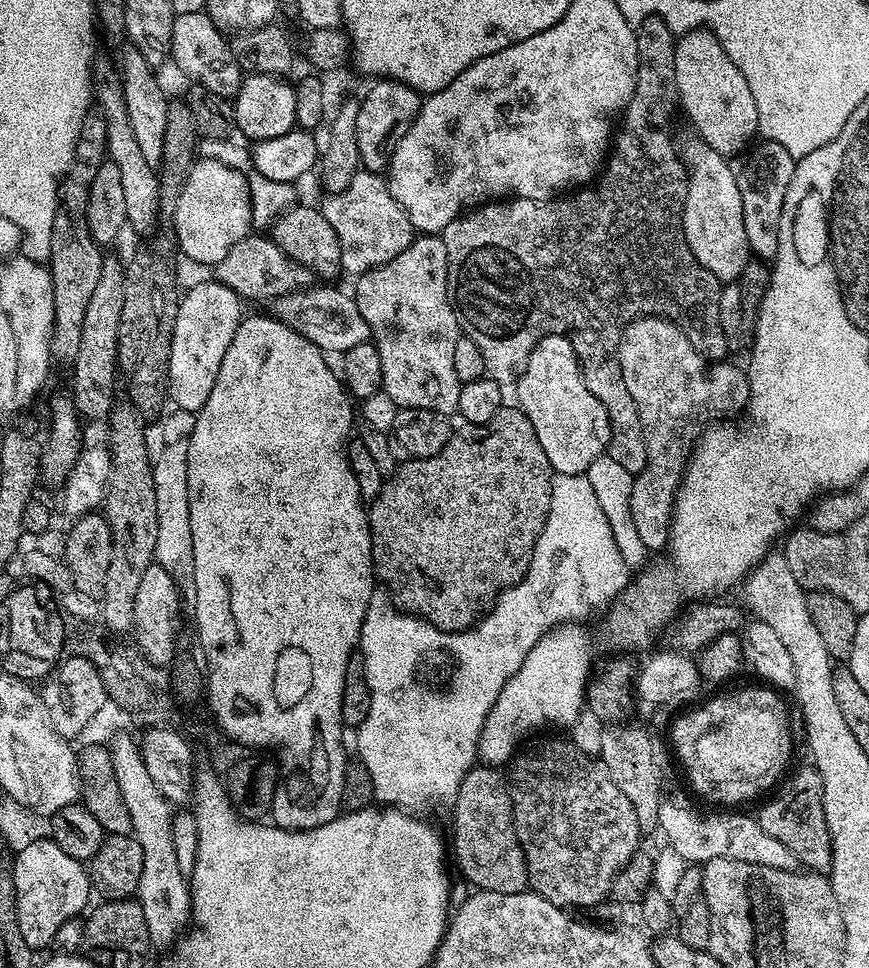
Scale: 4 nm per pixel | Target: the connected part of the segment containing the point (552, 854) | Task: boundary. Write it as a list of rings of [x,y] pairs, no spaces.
[[[571,739],[548,740],[529,752],[517,751],[506,768],[508,793],[512,803],[514,830],[522,846],[528,871],[528,888],[565,910],[589,910],[609,899],[616,876],[641,847],[642,829],[630,798],[618,790],[618,782],[603,760],[582,754]]]

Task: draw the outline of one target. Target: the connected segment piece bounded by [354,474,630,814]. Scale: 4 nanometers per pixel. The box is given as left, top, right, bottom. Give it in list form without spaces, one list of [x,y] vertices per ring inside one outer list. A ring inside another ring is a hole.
[[[556,474],[552,477],[552,489],[550,490],[550,510],[546,518],[546,526],[538,538],[538,542],[532,551],[532,561],[528,567],[528,572],[520,579],[519,584],[513,588],[508,588],[500,593],[496,603],[476,621],[472,627],[464,632],[440,632],[430,622],[421,620],[418,616],[410,616],[400,611],[396,607],[391,595],[384,590],[373,591],[370,598],[370,606],[366,606],[366,618],[362,622],[360,631],[360,643],[358,645],[359,655],[364,657],[364,669],[366,670],[366,680],[372,691],[370,698],[370,714],[366,714],[366,722],[362,722],[360,728],[355,729],[356,748],[360,751],[358,756],[359,763],[370,770],[370,778],[374,778],[374,794],[376,800],[381,805],[391,806],[413,814],[423,813],[423,808],[431,806],[435,800],[440,800],[443,796],[448,798],[455,797],[458,786],[466,773],[474,767],[478,760],[480,751],[480,735],[482,726],[490,714],[490,710],[496,705],[497,698],[500,697],[502,686],[515,672],[526,662],[530,650],[538,641],[551,632],[552,629],[560,627],[561,624],[571,624],[573,622],[588,622],[595,612],[603,613],[617,598],[623,596],[624,589],[630,583],[630,569],[627,562],[622,558],[618,550],[618,542],[610,528],[610,522],[606,520],[606,514],[602,512],[602,505],[598,502],[597,495],[594,494],[594,486],[590,486],[587,475],[584,474]]]

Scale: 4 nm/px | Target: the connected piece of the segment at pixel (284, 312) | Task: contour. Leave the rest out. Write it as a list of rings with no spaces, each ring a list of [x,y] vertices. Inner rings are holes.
[[[309,286],[298,292],[275,296],[270,302],[271,316],[278,322],[290,326],[290,330],[302,334],[302,338],[314,342],[314,346],[321,348],[325,354],[343,354],[350,350],[350,346],[369,343],[366,318],[362,318],[355,299],[349,293],[347,296],[346,293],[332,288],[336,286],[316,287]]]

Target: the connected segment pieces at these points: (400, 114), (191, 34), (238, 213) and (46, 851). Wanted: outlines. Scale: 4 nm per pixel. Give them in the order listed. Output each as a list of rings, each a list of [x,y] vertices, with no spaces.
[[[380,78],[376,84],[360,100],[358,110],[358,154],[360,163],[367,171],[383,173],[388,163],[392,161],[394,150],[398,142],[410,130],[412,123],[418,118],[422,103],[421,93],[416,92],[410,86],[406,86],[403,80],[389,80]]]
[[[207,11],[177,16],[172,35],[171,63],[180,67],[184,76],[189,76],[192,84],[200,84],[219,96],[235,98],[240,89],[242,69],[232,53],[229,37],[220,31],[208,16]]]
[[[200,158],[193,164],[180,191],[180,197],[176,199],[174,205],[176,214],[172,220],[176,226],[176,240],[180,243],[186,259],[193,260],[196,264],[215,266],[218,262],[222,262],[222,258],[226,258],[226,254],[239,240],[250,235],[254,227],[248,179],[249,177],[240,168],[231,168],[218,160]]]
[[[52,839],[33,842],[15,853],[14,859],[16,865],[10,869],[10,875],[16,891],[19,929],[28,947],[33,950],[47,949],[58,928],[68,919],[79,917],[89,907],[89,869],[66,854]]]

